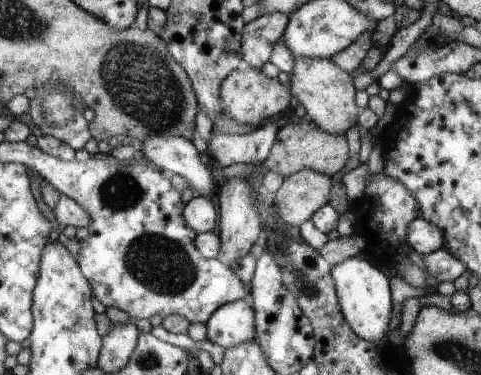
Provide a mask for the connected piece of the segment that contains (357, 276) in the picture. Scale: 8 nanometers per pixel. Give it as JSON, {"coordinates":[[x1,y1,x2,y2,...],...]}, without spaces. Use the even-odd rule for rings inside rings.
{"coordinates":[[353,256,332,267,332,277,336,285,336,295,340,299,341,312,348,321,353,332,365,340,383,344,389,322,391,322,391,290,389,279,378,264,371,262,370,258]]}

